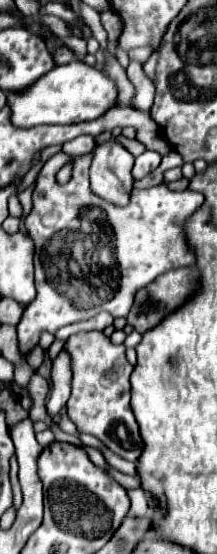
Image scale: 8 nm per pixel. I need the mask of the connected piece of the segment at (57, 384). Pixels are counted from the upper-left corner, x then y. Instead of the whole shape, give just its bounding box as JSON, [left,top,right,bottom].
[46,350,70,416]

